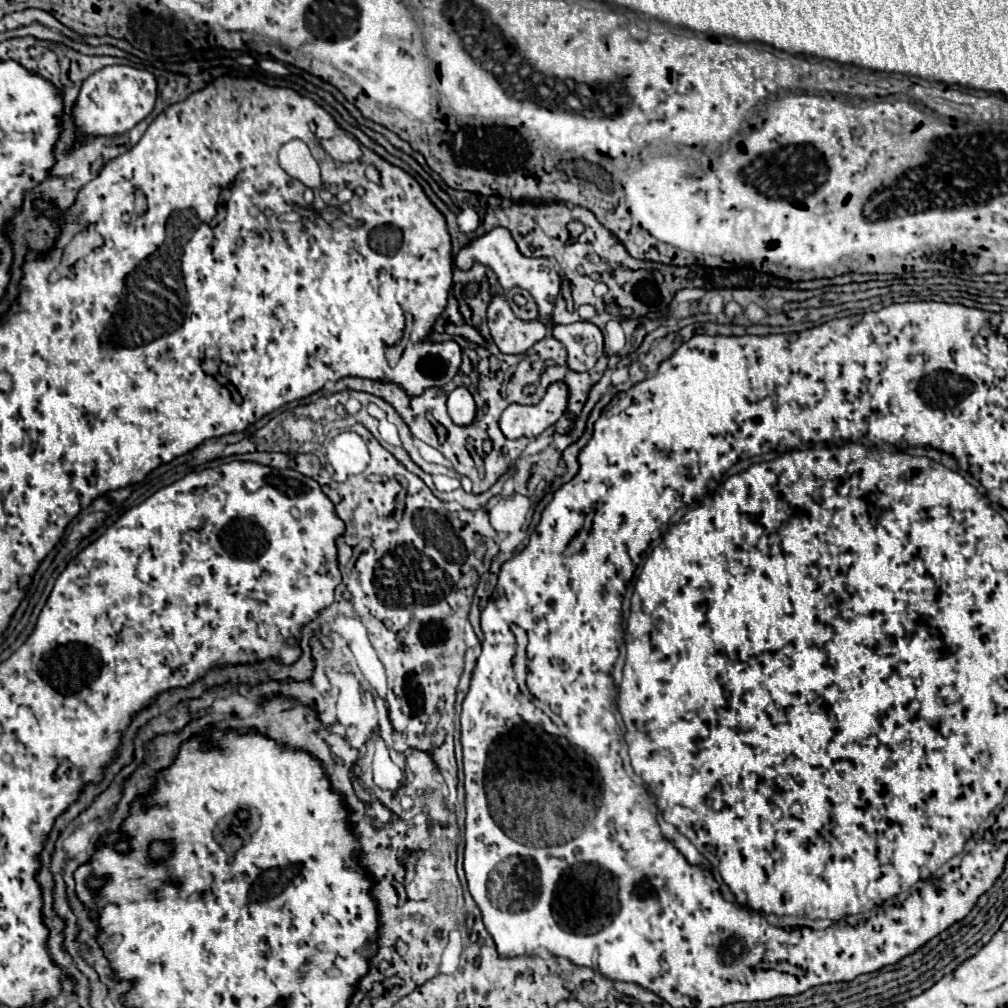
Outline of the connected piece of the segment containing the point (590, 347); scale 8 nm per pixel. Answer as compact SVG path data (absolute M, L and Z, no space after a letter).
M591 322L555 325L553 336L567 350L567 366L573 372L587 372L603 356L603 334Z

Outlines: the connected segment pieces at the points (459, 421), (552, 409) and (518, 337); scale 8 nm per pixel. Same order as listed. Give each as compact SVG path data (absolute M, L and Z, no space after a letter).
M455 388L449 394L447 410L449 410L451 420L457 426L471 426L475 422L477 406L475 406L475 400L473 400L473 396L471 396L471 392L467 388Z
M551 384L545 396L535 406L511 404L503 410L499 428L507 438L535 438L549 426L553 426L567 406L565 384Z
M501 292L493 296L487 316L493 322L493 342L505 354L525 354L543 336L543 324L539 320L525 322L517 318Z

